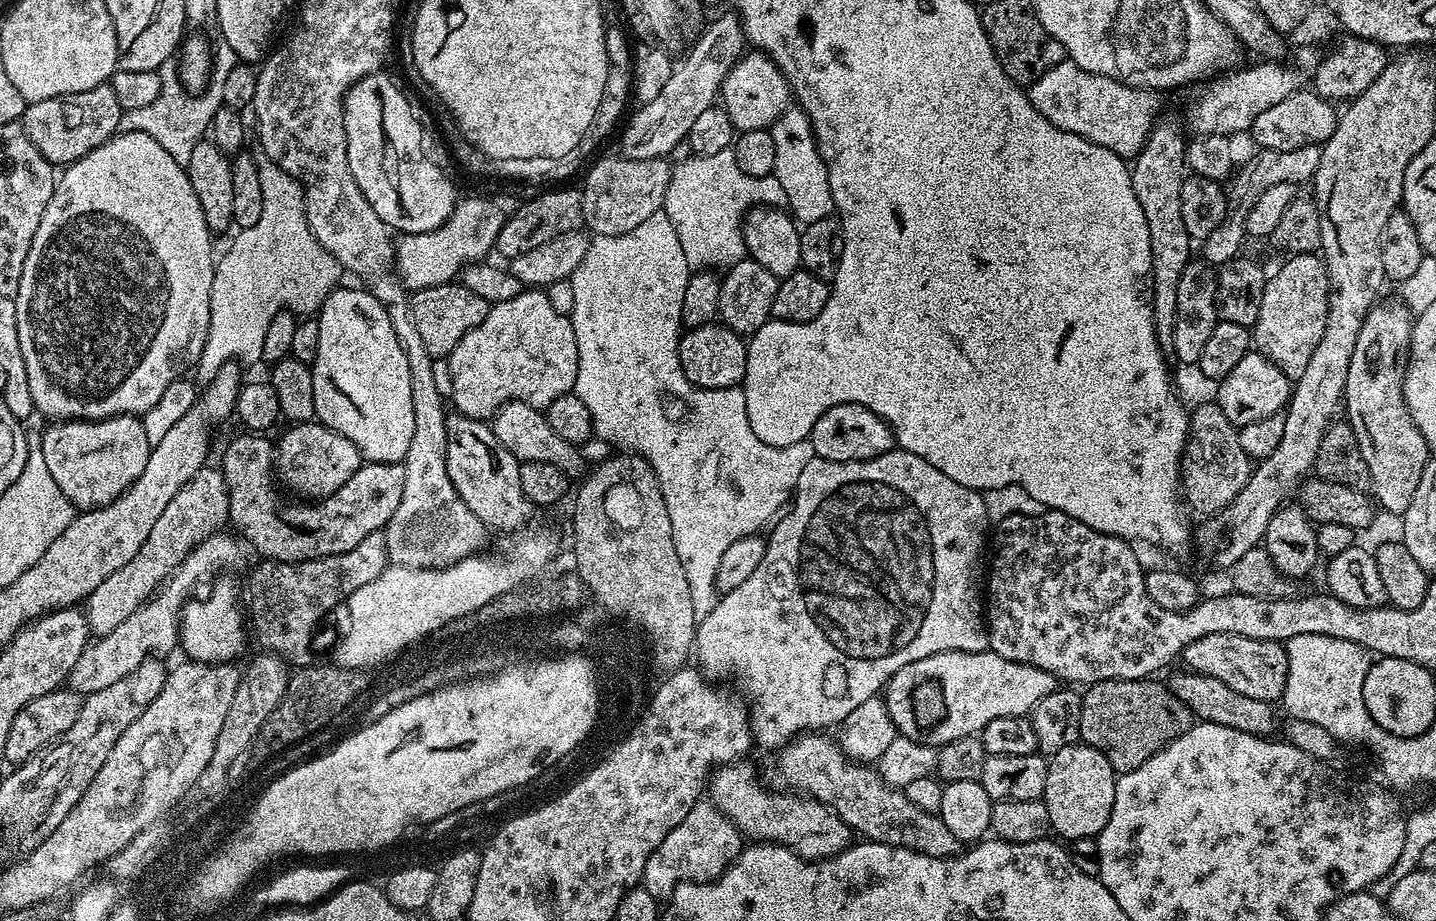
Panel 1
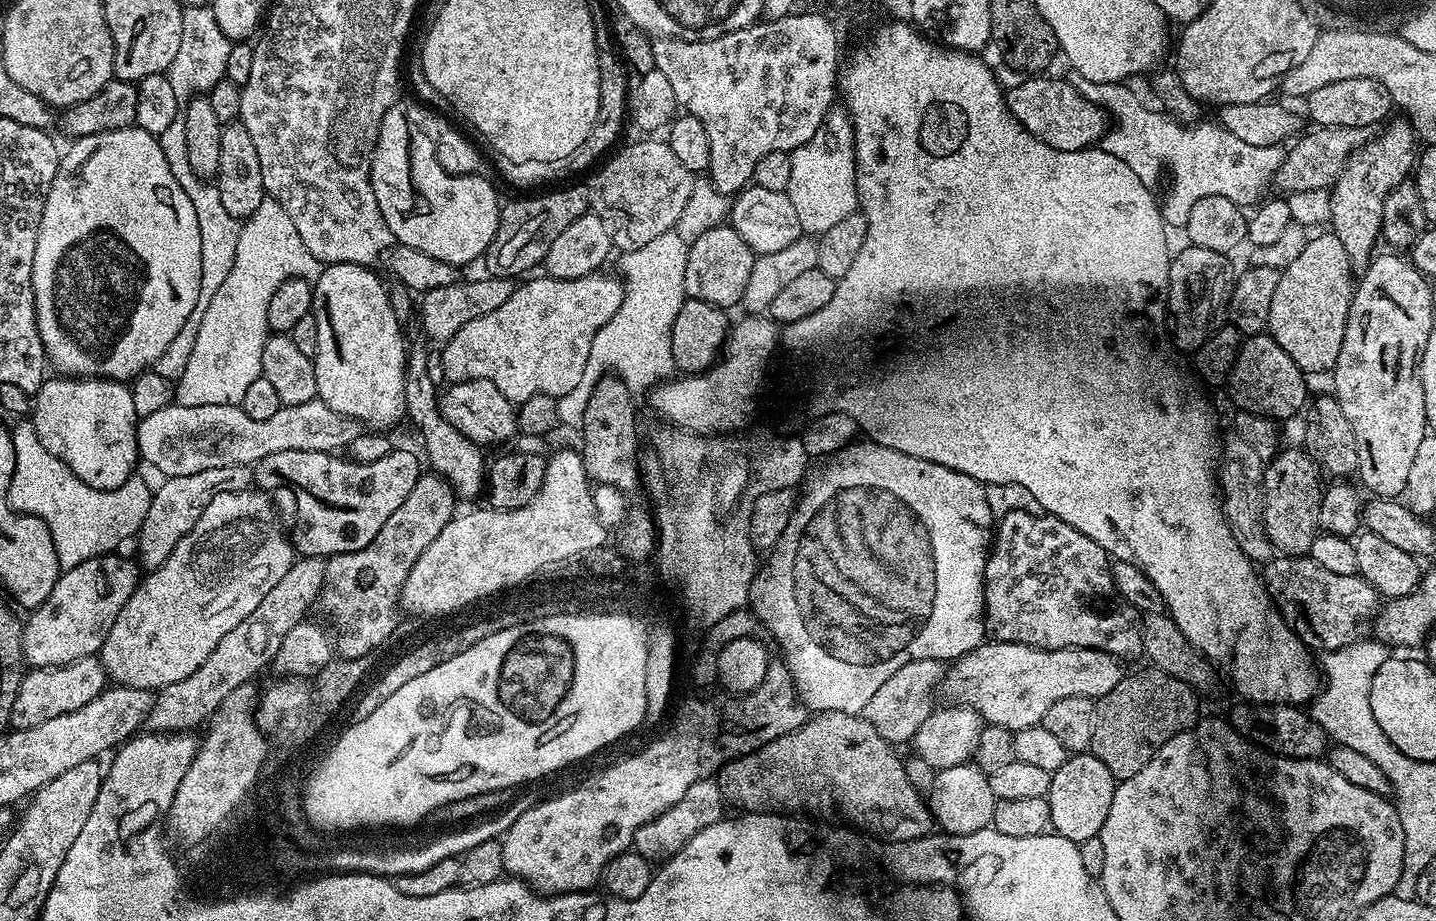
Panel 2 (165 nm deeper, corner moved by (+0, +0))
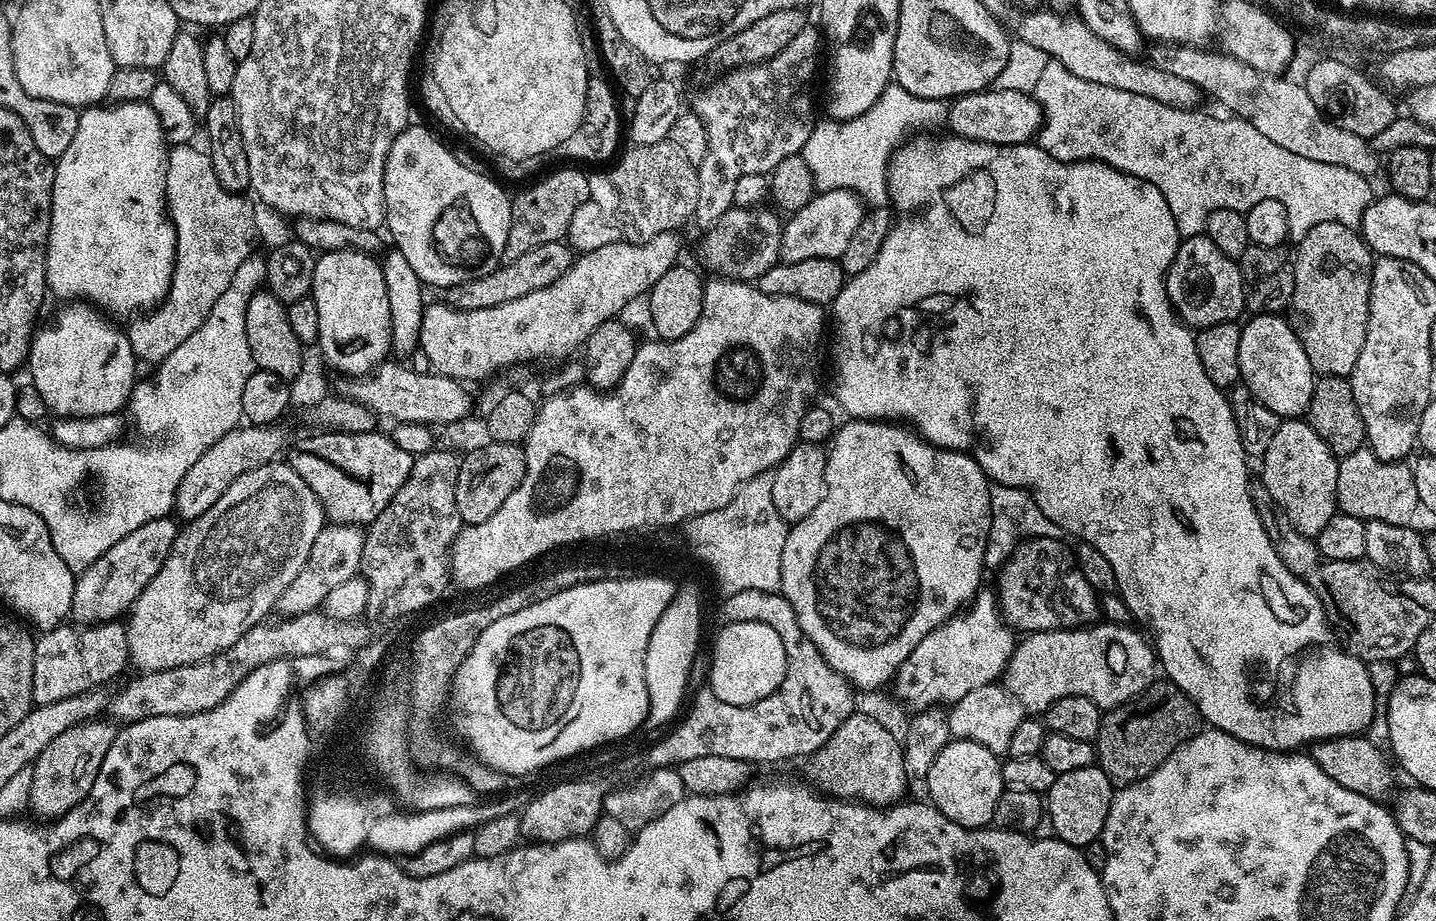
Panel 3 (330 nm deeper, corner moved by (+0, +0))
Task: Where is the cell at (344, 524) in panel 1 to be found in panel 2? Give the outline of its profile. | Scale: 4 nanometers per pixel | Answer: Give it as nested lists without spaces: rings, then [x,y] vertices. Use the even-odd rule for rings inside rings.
[[[281,450],[254,464],[254,480],[264,490],[273,490],[279,484],[292,488],[292,496],[296,499],[296,534],[294,532],[292,536],[295,551],[301,557],[327,558],[339,552],[362,550],[362,546],[370,546],[370,542],[374,542],[374,534],[382,530],[382,522],[386,522],[386,518],[390,518],[390,514],[406,502],[410,490],[414,490],[414,482],[418,482],[422,475],[421,457],[417,456],[412,452],[393,450],[386,454],[386,458],[378,458],[376,462],[359,462],[332,452]]]

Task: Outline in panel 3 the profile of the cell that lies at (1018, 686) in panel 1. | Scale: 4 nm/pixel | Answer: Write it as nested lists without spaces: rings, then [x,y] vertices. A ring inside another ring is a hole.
[[[1093,622],[1053,632],[1029,632],[1012,651],[1002,683],[1028,714],[1043,714],[1058,698],[1067,696],[1090,698],[1102,710],[1119,708],[1147,692],[1152,675],[1158,672],[1153,645],[1143,631],[1135,630],[1140,631],[1128,624]]]

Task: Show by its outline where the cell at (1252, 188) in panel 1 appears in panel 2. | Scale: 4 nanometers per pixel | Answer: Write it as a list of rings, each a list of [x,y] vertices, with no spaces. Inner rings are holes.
[[[1377,125],[1354,126],[1316,126],[1308,134],[1303,133],[1285,153],[1284,160],[1273,176],[1273,185],[1288,193],[1325,191],[1335,184],[1345,162],[1378,134]]]

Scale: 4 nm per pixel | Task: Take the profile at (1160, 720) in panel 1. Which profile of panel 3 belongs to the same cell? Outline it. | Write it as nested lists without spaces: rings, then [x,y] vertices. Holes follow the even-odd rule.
[[[1153,683],[1148,691],[1139,698],[1121,704],[1119,708],[1109,708],[1101,715],[1100,729],[1094,741],[1096,758],[1098,767],[1106,773],[1112,785],[1117,789],[1126,788],[1129,784],[1149,776],[1175,748],[1180,747],[1189,736],[1201,727],[1202,717],[1197,712],[1192,699],[1176,684],[1163,683]]]

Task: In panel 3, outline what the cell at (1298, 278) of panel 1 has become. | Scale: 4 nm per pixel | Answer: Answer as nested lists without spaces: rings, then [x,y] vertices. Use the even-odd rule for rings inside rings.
[[[1322,222],[1314,226],[1306,235],[1299,237],[1298,244],[1300,249],[1296,252],[1296,264],[1292,268],[1294,294],[1290,308],[1296,311],[1294,324],[1306,350],[1306,358],[1310,358],[1313,372],[1320,376],[1351,377],[1358,354],[1366,342],[1374,253],[1356,228],[1348,228],[1338,222]]]

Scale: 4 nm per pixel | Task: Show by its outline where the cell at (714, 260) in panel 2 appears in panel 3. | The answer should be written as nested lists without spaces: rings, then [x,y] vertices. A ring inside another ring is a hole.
[[[733,206],[730,210],[726,210],[726,214],[722,214],[722,218],[718,218],[718,222],[714,222],[712,228],[707,229],[703,233],[704,260],[716,271],[713,273],[717,277],[755,282],[762,274],[766,274],[766,270],[770,270],[770,266],[778,263],[780,260],[780,247],[782,246],[784,225],[781,217],[775,211],[772,212],[767,212],[764,206]]]

